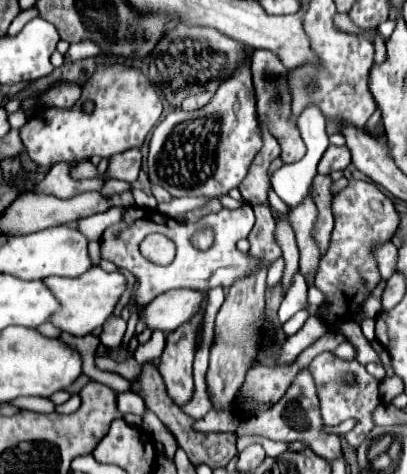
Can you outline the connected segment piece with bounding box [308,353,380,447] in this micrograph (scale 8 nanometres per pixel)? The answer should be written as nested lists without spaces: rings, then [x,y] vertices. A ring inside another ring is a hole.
[[[320,353],[318,357],[314,357],[312,363],[308,365],[308,371],[314,377],[316,389],[320,393],[320,411],[322,411],[322,419],[324,419],[326,425],[338,425],[338,423],[342,423],[344,419],[350,419],[350,417],[358,419],[358,425],[350,433],[346,433],[348,443],[352,447],[358,447],[364,441],[364,437],[370,433],[370,429],[374,427],[370,415],[376,409],[376,405],[380,403],[378,381],[358,361],[344,361],[344,359],[334,357],[332,353]],[[344,373],[352,373],[354,375],[354,383],[352,385],[346,385],[342,381]]]

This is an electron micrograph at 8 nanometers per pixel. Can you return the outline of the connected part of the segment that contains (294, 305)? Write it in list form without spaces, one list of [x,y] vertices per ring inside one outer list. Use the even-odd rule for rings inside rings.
[[[298,269],[298,271],[294,273],[292,283],[290,283],[290,289],[286,291],[284,301],[282,301],[282,305],[280,305],[280,311],[278,311],[280,323],[286,323],[294,313],[298,313],[300,309],[308,307],[306,291],[308,291],[308,285],[306,285],[306,281],[304,281],[304,275],[302,275],[300,269]]]

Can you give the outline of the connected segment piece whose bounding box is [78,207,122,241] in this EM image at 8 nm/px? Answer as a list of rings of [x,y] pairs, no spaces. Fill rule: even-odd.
[[[112,207],[110,211],[104,213],[96,213],[88,219],[80,219],[78,221],[78,231],[88,239],[88,241],[100,241],[102,233],[106,227],[110,227],[112,223],[120,221],[122,217],[122,209],[120,207]]]

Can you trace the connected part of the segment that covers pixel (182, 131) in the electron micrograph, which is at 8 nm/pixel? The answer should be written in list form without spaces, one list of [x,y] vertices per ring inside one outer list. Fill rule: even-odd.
[[[240,65],[230,79],[226,79],[220,89],[214,93],[212,101],[198,109],[198,111],[170,111],[164,121],[156,127],[150,139],[150,153],[148,153],[148,179],[152,185],[164,187],[174,197],[214,197],[226,195],[230,189],[238,187],[240,181],[246,177],[248,167],[254,155],[262,149],[262,133],[256,121],[256,99],[254,99],[254,85],[250,75],[250,65]]]

